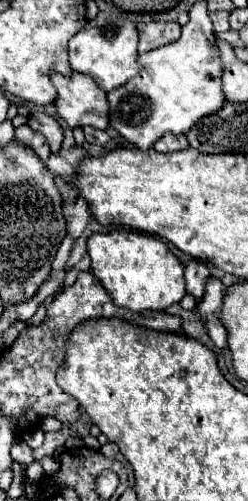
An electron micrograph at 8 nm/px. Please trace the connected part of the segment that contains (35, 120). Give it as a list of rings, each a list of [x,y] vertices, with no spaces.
[[[32,112],[28,116],[28,124],[30,124],[30,128],[34,128],[46,136],[52,152],[60,150],[60,144],[64,140],[64,128],[60,126],[60,122],[54,116],[50,116],[46,112]]]

